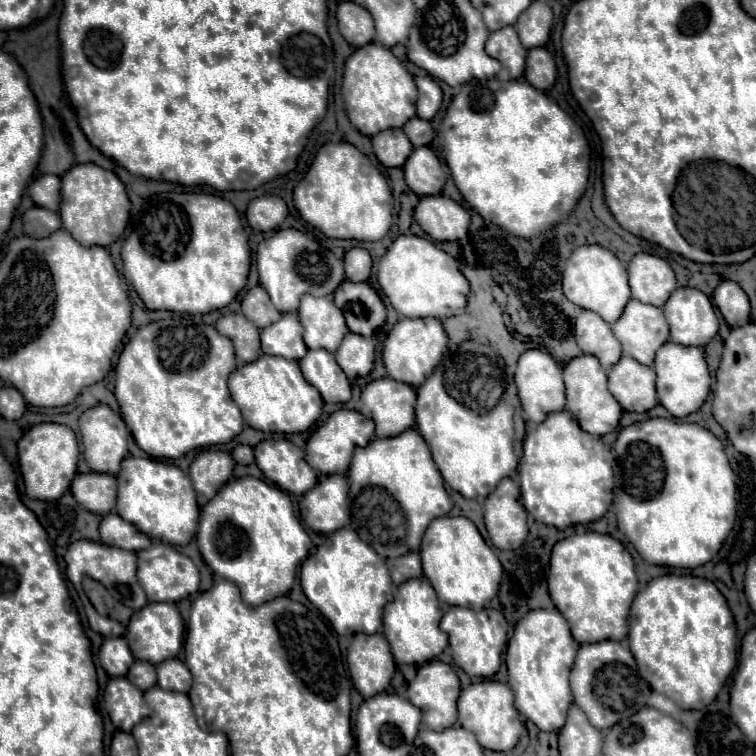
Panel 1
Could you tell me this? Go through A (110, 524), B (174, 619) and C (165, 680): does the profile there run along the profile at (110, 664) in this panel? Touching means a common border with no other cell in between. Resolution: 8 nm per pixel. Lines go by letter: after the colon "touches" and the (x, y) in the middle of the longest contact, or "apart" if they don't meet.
A: apart
B: touches (129, 648)
C: apart

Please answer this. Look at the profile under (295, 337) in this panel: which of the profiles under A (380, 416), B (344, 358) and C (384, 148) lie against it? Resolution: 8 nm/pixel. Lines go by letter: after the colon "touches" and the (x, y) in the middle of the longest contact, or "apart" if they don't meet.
A: apart
B: apart
C: apart

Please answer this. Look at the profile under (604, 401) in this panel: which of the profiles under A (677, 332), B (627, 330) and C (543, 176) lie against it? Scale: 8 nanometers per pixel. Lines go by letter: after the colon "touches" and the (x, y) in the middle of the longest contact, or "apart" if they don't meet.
A: apart
B: apart
C: apart

